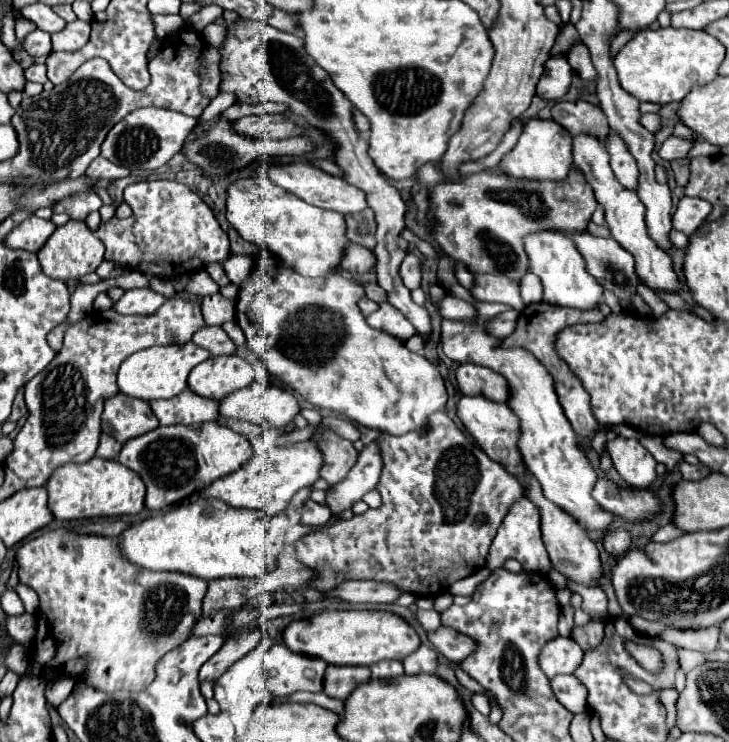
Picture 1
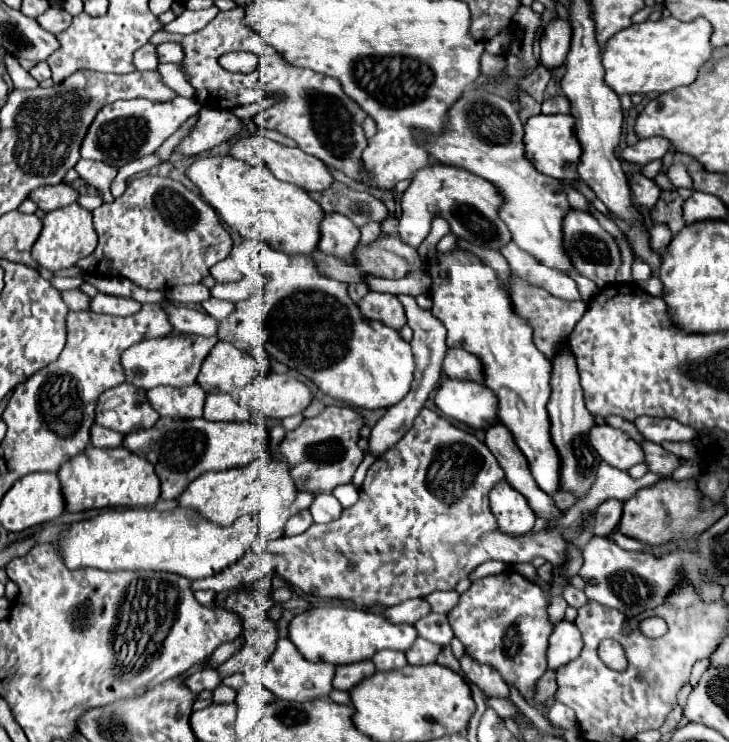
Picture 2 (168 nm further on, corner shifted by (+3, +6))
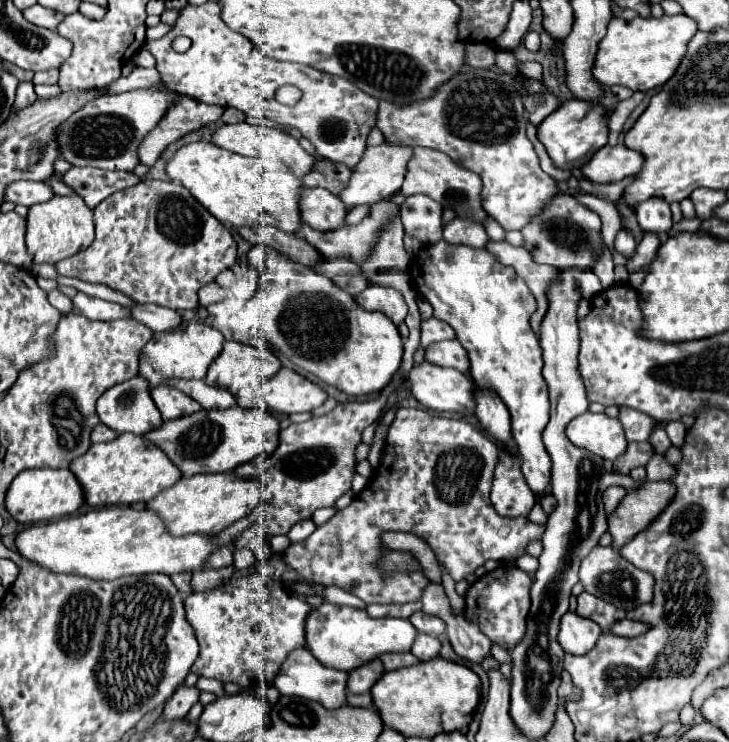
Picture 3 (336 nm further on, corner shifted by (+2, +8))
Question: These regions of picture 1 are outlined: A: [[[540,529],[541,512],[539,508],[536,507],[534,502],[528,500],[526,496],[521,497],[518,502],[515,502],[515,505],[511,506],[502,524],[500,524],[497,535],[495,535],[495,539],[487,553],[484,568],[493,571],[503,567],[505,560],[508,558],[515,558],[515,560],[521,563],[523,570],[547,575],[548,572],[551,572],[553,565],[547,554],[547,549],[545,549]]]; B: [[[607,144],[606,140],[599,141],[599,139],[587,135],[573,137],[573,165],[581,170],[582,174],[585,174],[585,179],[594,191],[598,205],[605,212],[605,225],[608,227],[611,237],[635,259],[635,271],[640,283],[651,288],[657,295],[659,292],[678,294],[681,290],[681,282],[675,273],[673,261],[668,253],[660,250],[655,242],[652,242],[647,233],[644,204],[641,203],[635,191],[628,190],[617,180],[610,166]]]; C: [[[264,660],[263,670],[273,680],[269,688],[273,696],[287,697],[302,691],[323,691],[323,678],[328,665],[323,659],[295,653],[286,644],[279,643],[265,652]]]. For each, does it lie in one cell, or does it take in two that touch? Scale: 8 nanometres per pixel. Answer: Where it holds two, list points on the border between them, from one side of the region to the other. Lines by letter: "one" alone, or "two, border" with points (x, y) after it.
A: one
B: one
C: one

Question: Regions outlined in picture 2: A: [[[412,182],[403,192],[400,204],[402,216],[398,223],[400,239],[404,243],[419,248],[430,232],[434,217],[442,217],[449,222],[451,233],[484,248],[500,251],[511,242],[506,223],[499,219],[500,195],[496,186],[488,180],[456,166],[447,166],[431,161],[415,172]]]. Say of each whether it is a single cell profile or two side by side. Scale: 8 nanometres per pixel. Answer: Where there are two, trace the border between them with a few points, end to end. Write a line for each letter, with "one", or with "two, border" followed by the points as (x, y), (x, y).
A: one

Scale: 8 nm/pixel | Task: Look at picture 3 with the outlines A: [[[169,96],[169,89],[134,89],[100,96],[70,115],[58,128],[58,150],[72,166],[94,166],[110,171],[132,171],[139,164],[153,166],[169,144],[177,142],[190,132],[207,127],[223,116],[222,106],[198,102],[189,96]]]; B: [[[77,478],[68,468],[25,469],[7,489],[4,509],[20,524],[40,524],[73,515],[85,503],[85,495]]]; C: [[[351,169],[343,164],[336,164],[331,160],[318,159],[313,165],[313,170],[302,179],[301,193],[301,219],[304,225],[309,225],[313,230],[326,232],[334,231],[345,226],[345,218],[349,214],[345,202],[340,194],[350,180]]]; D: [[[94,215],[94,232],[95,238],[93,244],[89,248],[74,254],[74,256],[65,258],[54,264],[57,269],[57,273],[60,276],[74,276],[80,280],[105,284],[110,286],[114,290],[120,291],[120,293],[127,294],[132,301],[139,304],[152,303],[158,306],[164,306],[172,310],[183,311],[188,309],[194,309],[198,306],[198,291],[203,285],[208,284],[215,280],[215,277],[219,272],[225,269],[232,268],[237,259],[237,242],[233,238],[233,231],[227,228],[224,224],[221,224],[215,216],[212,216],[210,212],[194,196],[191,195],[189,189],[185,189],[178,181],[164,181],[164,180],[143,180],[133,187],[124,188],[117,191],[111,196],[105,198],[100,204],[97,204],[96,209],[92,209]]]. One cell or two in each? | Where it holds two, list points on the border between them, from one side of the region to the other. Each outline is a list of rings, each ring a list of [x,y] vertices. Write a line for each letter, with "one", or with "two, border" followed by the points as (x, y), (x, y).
A: two, border (171, 101), (161, 119), (141, 140), (137, 147), (137, 158), (140, 162)
B: one
C: two, border (302, 187), (320, 186), (339, 196)
D: one

